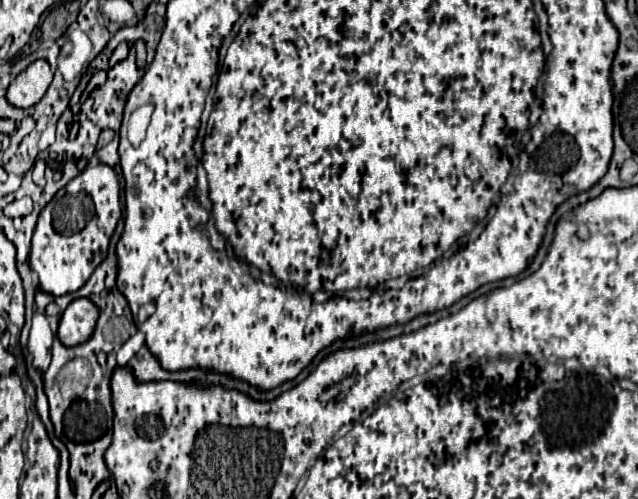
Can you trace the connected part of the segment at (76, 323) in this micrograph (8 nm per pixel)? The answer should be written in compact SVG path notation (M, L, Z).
M88 298L74 300L62 314L58 328L60 342L70 348L86 342L94 332L96 320L98 320L98 308L94 302L90 302Z

